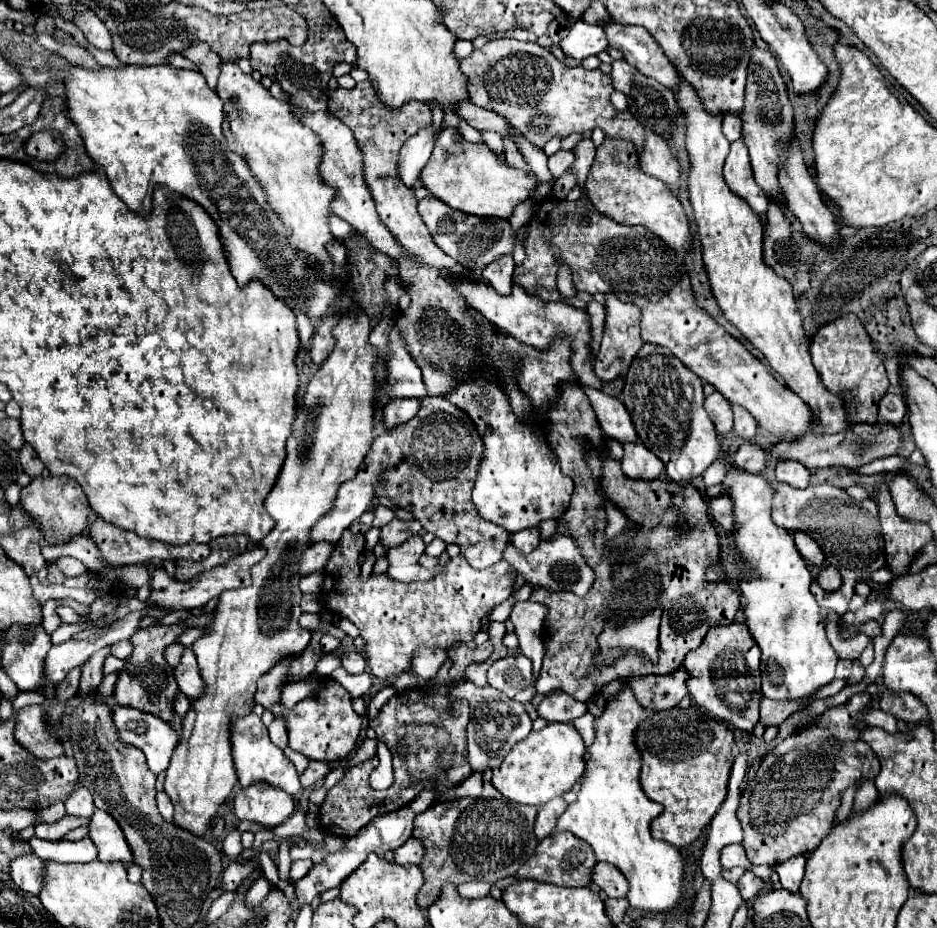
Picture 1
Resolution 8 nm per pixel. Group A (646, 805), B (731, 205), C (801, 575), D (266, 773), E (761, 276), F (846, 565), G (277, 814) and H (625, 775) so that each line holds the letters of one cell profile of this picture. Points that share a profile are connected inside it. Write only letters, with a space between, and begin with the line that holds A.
A H
B E
C
D
F
G

